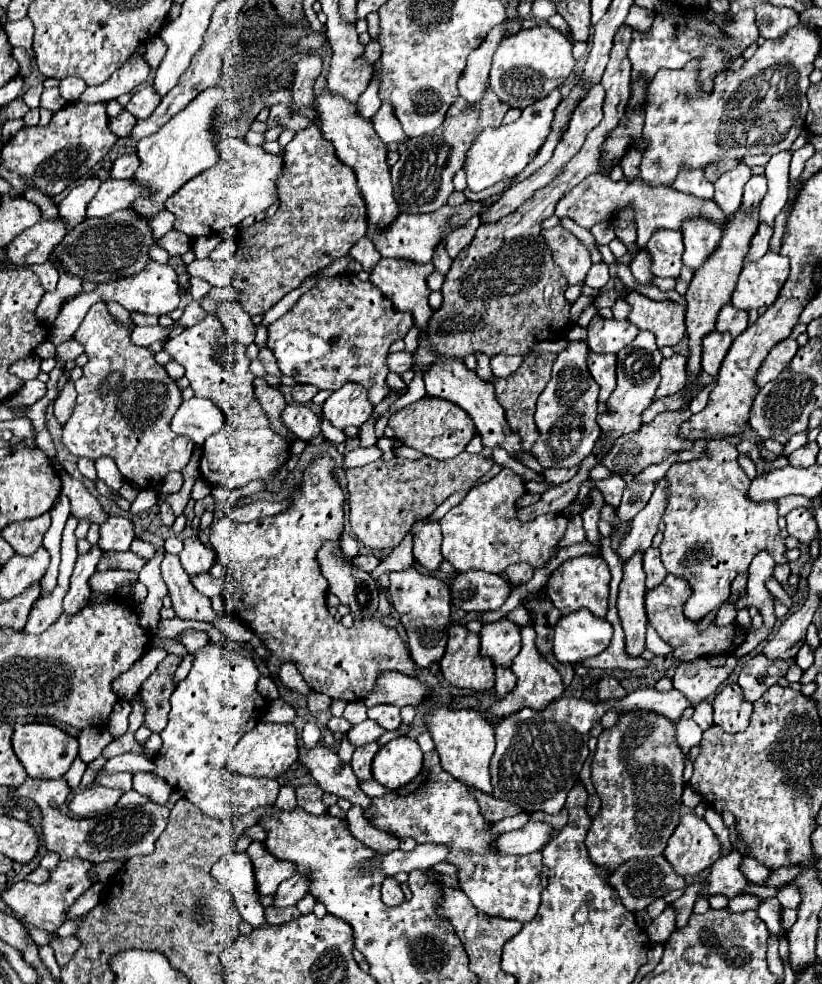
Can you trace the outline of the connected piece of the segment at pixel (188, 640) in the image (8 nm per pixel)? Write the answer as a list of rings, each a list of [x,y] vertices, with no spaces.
[[[185,630],[183,632],[183,638],[181,638],[181,644],[189,652],[193,652],[195,648],[201,648],[201,644],[205,644],[205,642],[209,642],[209,636],[203,630]]]

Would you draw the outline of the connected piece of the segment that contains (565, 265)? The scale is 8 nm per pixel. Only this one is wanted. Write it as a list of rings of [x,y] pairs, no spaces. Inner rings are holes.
[[[563,226],[543,230],[547,244],[553,250],[555,264],[563,270],[569,284],[581,284],[591,268],[589,250]]]

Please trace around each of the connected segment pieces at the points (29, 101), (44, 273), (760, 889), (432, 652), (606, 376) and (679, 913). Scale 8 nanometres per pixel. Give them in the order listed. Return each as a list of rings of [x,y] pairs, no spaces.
[[[33,86],[29,88],[25,94],[23,94],[23,100],[29,108],[39,108],[39,98],[41,98],[41,92],[43,92],[43,86]]]
[[[47,260],[45,264],[35,264],[35,266],[27,266],[27,268],[31,268],[31,270],[35,270],[37,272],[37,276],[39,276],[39,280],[41,280],[41,284],[43,284],[43,288],[47,290],[47,292],[53,292],[55,290],[55,284],[57,284],[57,270],[53,268],[53,264]]]
[[[751,883],[745,889],[743,889],[740,893],[754,894],[760,897],[761,899],[766,899],[770,897],[776,897],[778,891],[779,891],[779,888],[759,886]]]
[[[409,568],[405,572],[391,572],[391,586],[389,594],[393,600],[395,610],[399,612],[399,620],[409,636],[409,654],[413,662],[429,670],[433,664],[439,664],[445,652],[447,644],[447,624],[451,616],[451,604],[449,604],[449,586],[443,580],[437,580],[433,576],[423,576],[415,568]]]
[[[589,352],[587,356],[587,368],[593,380],[601,386],[599,392],[601,402],[605,402],[615,390],[615,364],[617,364],[617,356],[599,356],[595,352]]]
[[[691,884],[685,888],[685,894],[675,900],[671,906],[675,910],[675,916],[677,916],[677,928],[681,928],[683,924],[687,924],[689,916],[693,914],[693,904],[697,900],[697,890],[701,888],[701,884]]]

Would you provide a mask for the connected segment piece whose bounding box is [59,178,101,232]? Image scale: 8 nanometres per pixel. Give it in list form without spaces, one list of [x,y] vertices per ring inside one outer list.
[[[89,178],[85,180],[81,186],[73,188],[63,202],[59,204],[59,216],[63,218],[67,232],[71,232],[83,218],[85,218],[85,208],[87,208],[87,200],[91,200],[91,196],[95,196],[95,192],[99,190],[99,180],[97,178]]]

